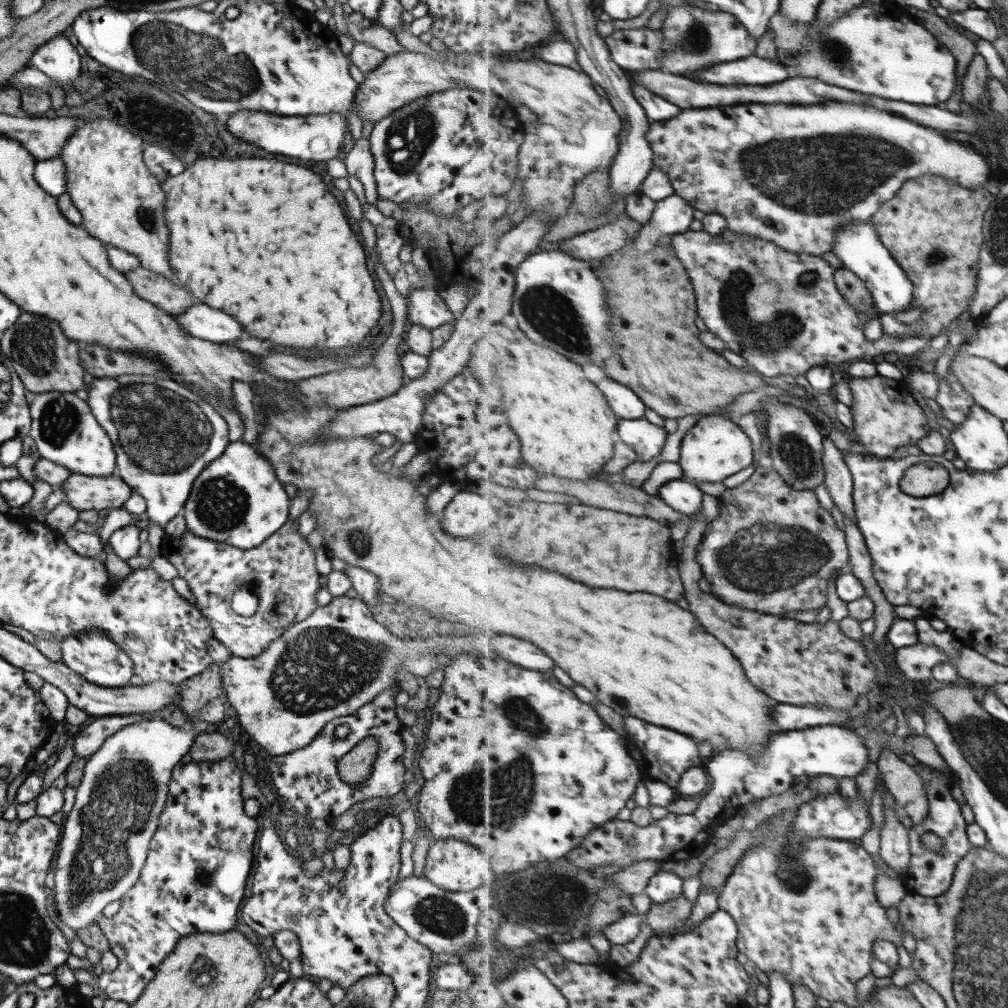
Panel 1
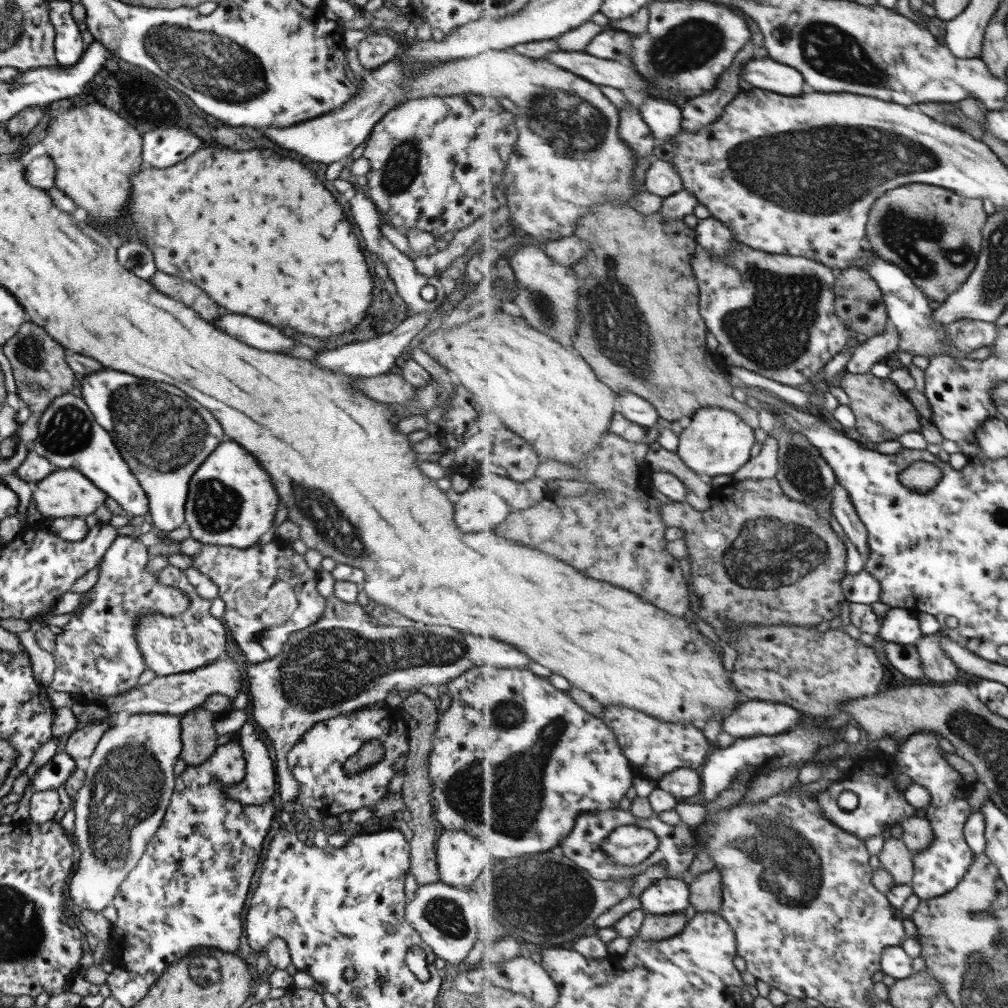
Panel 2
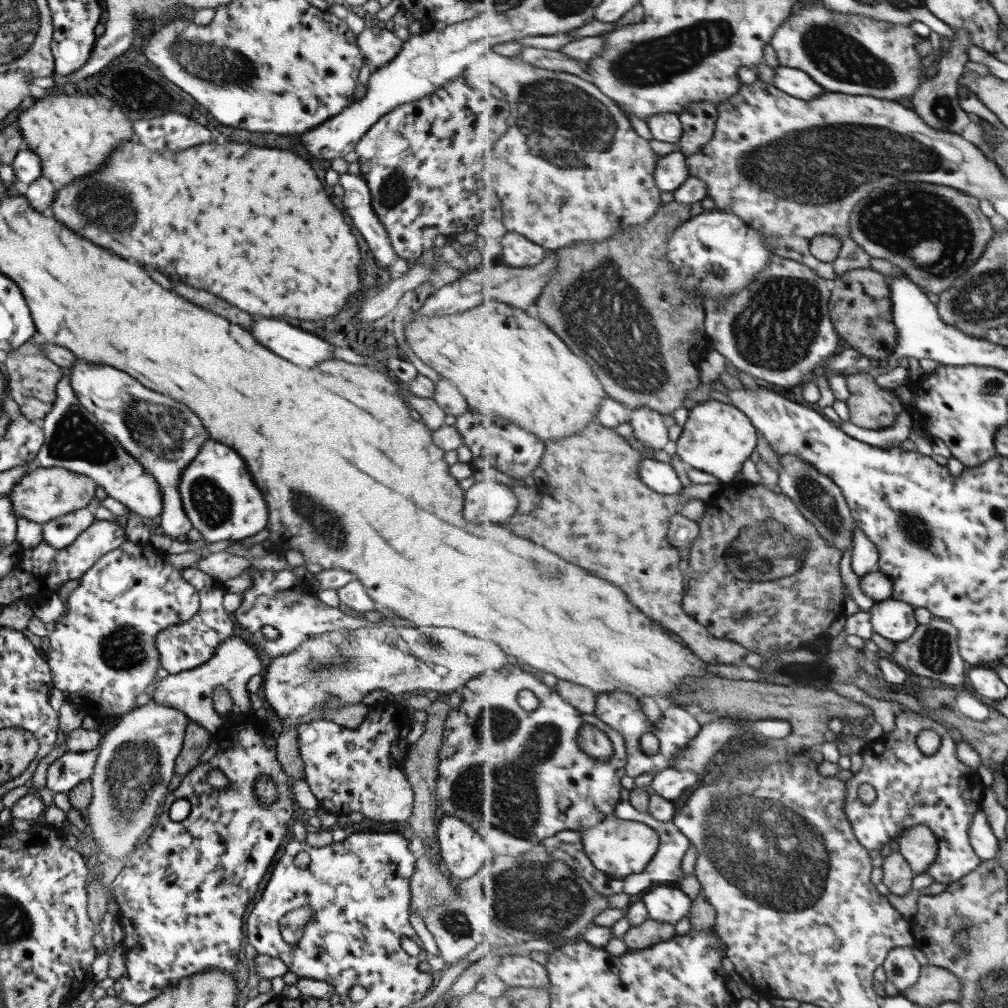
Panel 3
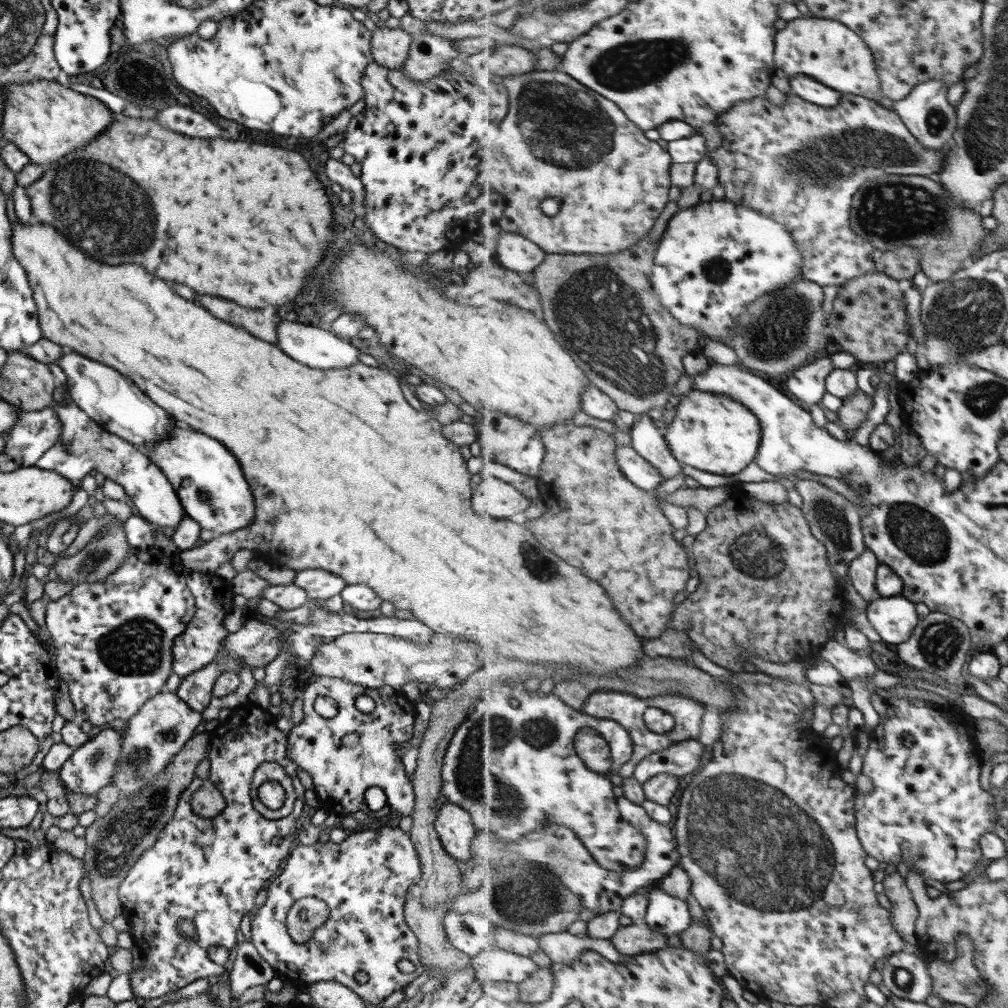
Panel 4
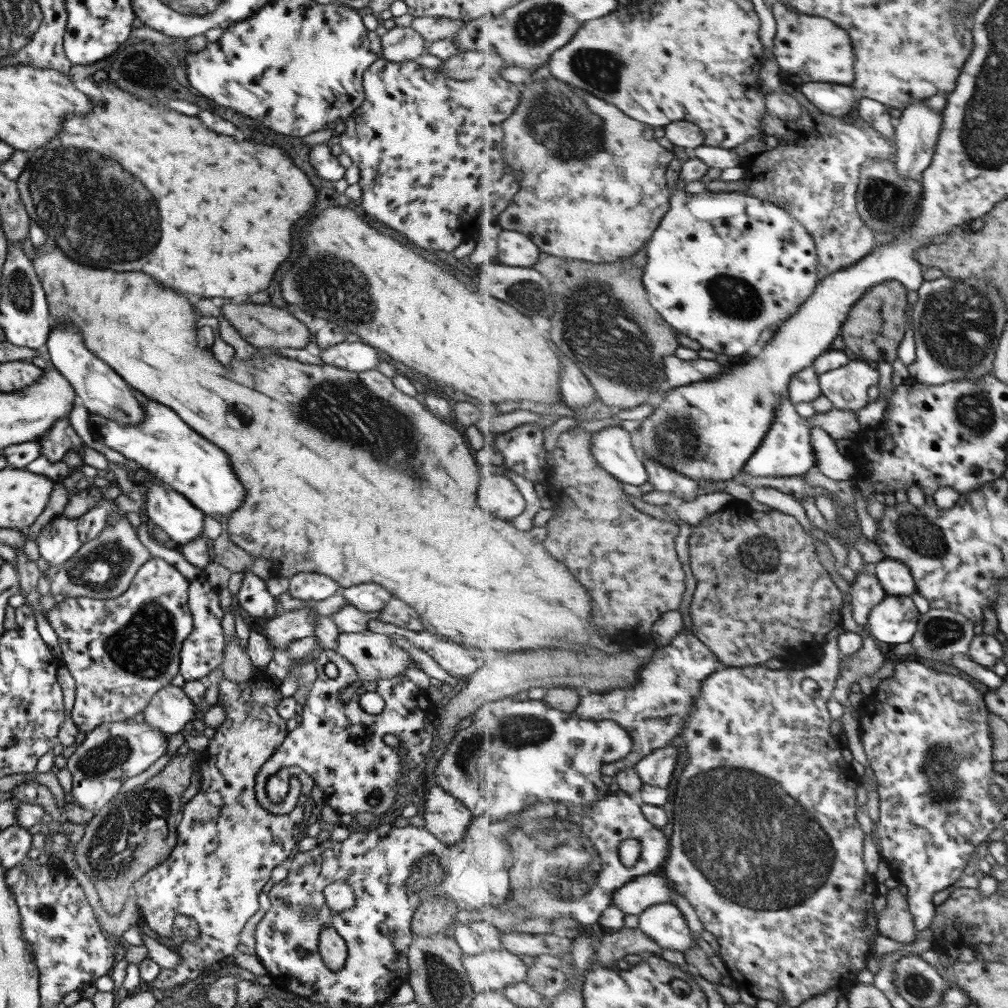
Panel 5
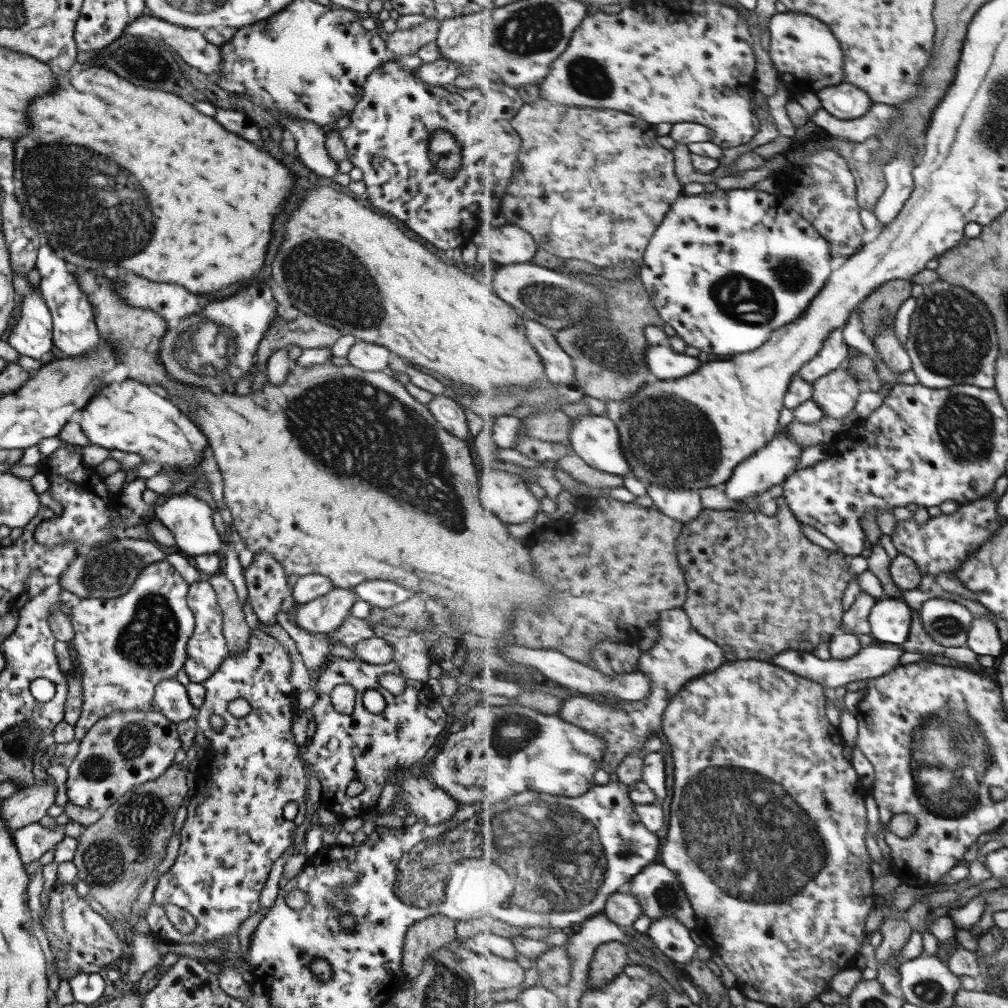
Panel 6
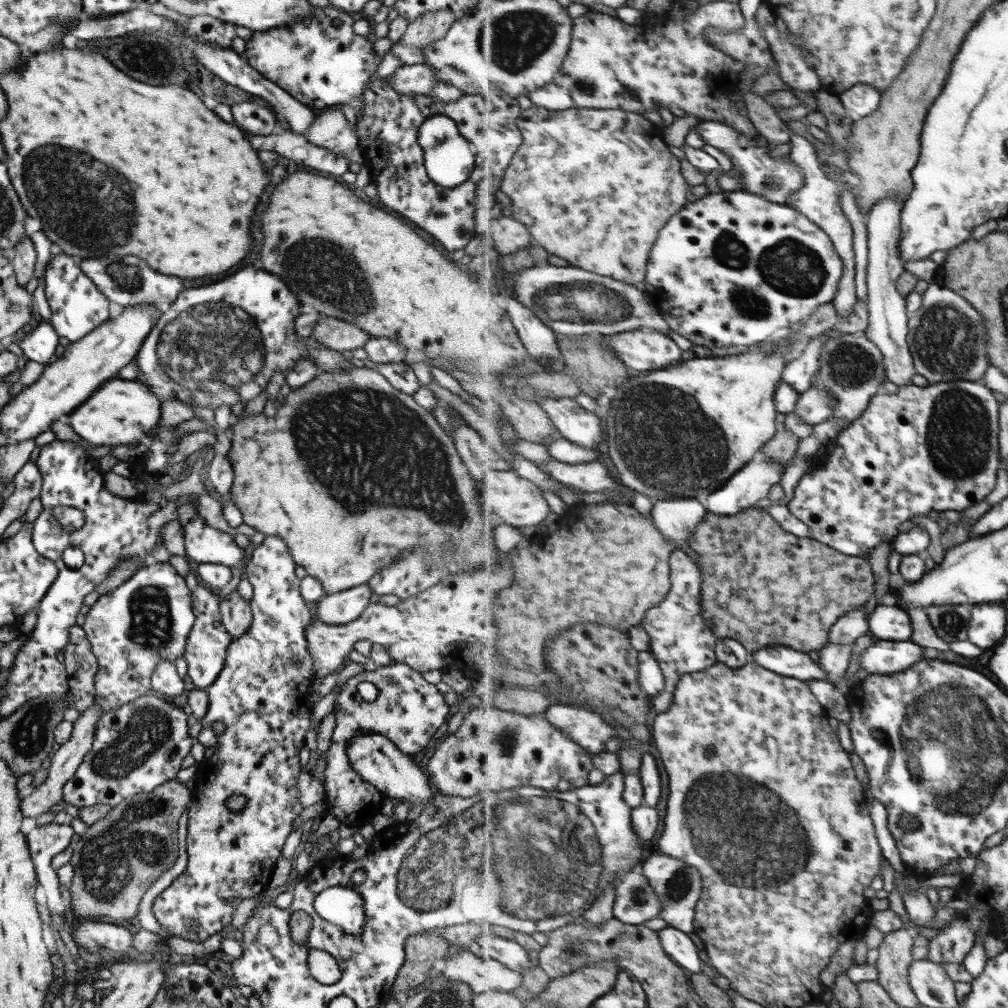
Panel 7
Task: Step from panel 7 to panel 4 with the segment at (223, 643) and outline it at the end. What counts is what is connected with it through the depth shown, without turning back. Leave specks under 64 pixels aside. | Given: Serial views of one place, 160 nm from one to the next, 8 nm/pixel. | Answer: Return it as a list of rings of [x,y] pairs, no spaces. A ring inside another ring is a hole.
[[[188,572],[186,585],[194,598],[195,610],[186,630],[175,638],[171,648],[171,669],[179,679],[203,669],[203,666],[216,658],[215,654],[221,649],[221,640],[227,635],[223,627],[223,616],[233,608],[232,598],[235,595],[229,582],[209,572]]]

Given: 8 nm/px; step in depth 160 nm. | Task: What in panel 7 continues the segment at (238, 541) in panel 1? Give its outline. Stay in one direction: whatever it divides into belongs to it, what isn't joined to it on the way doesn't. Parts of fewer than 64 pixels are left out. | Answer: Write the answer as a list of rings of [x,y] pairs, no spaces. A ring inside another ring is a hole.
[[[111,378],[67,414],[69,426],[79,438],[94,446],[139,444],[144,437],[152,437],[155,424],[161,418],[160,402],[147,386],[137,380]]]

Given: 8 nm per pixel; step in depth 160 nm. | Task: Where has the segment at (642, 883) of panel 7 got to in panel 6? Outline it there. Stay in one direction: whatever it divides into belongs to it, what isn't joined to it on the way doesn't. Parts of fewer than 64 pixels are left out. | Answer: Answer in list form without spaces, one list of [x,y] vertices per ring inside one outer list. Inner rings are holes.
[[[628,887],[613,893],[604,911],[611,921],[624,928],[631,928],[633,922],[644,914],[642,906]]]

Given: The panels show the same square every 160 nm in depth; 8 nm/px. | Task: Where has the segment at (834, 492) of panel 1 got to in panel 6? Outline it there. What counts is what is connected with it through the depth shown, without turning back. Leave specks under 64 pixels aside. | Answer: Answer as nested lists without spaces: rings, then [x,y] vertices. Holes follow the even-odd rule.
[[[860,591],[849,610],[844,613],[843,630],[845,634],[857,636],[872,635],[870,614],[879,600],[875,600],[871,594]]]

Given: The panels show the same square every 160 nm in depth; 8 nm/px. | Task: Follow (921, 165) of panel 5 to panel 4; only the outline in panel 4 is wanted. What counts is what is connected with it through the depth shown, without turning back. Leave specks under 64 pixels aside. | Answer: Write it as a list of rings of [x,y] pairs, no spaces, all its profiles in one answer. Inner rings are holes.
[[[931,79],[915,86],[906,99],[893,104],[907,128],[929,149],[941,150],[951,143],[958,129],[956,107],[949,102],[949,86],[950,84],[939,79]]]

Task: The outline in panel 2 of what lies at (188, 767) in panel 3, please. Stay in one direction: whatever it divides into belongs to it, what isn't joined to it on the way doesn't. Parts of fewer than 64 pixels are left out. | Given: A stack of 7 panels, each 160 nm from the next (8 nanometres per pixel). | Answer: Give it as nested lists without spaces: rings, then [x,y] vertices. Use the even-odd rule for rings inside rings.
[[[204,707],[180,716],[180,758],[185,767],[201,764],[218,747],[213,719],[214,715]]]

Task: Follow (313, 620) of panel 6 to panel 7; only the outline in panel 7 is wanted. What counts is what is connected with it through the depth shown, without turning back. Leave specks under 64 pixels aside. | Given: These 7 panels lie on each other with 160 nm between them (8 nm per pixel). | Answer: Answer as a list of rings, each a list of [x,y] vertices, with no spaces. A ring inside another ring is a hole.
[[[363,583],[338,593],[324,594],[310,605],[311,614],[314,620],[326,625],[347,624],[363,612],[372,593],[366,583]]]

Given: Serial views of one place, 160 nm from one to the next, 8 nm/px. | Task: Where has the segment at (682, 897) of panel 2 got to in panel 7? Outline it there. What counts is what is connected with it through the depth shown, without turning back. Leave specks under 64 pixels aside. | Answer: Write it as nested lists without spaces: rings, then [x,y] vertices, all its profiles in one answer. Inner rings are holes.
[[[666,926],[659,931],[659,934],[667,954],[675,958],[681,966],[684,966],[691,973],[701,973],[706,970],[701,961],[701,956],[699,956],[699,948],[691,940],[689,933],[675,927]]]

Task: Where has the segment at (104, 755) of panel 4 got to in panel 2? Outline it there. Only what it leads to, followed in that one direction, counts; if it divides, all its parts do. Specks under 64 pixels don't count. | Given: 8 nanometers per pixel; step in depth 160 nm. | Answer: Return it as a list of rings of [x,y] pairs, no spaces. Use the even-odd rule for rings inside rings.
[[[60,749],[35,772],[32,788],[35,792],[55,791],[69,780],[75,768],[75,761]]]

